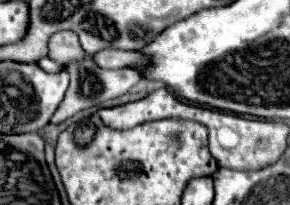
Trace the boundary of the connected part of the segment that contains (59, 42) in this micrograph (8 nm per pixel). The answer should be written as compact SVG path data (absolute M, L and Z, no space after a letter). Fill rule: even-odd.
M67 30L67 32L57 32L49 40L49 58L53 58L59 64L67 64L71 60L81 60L85 54L79 46L77 36Z

